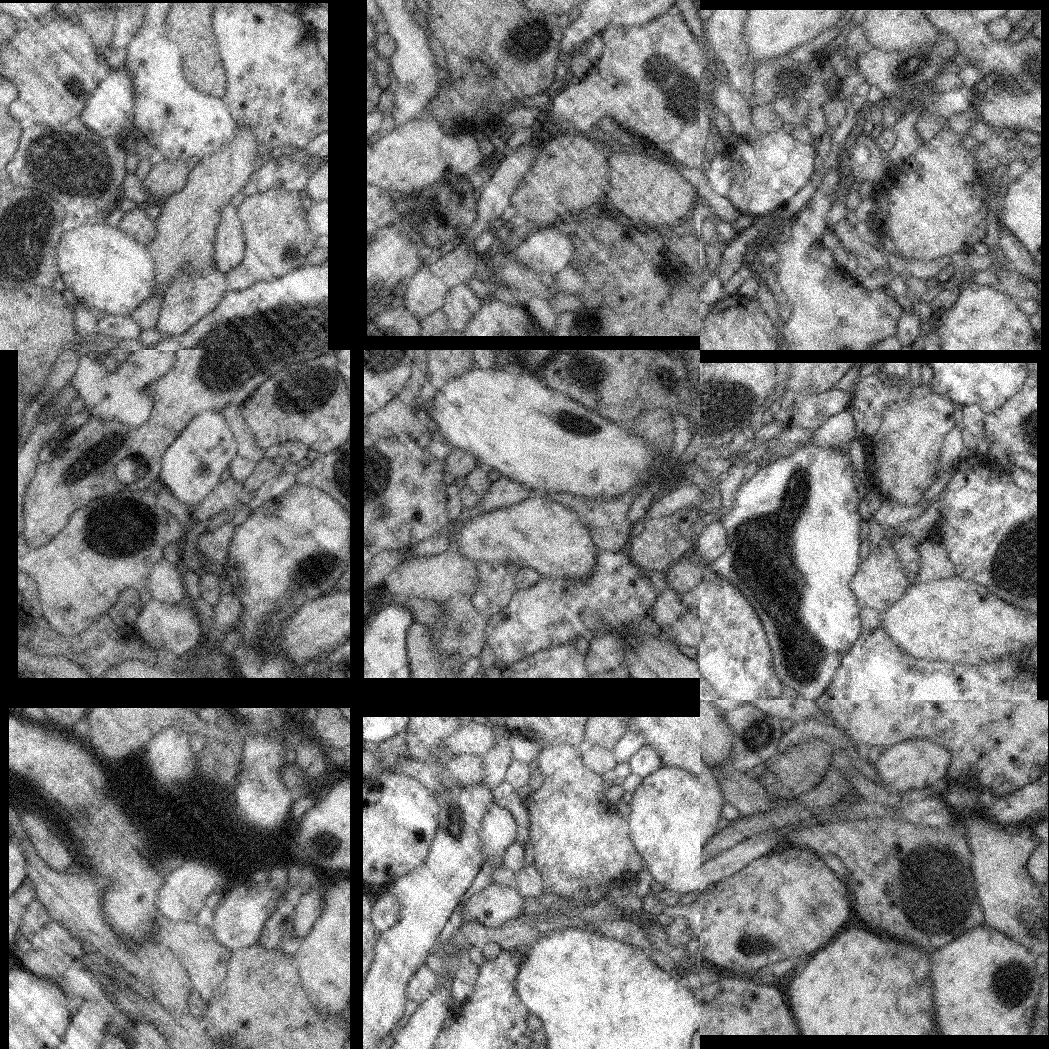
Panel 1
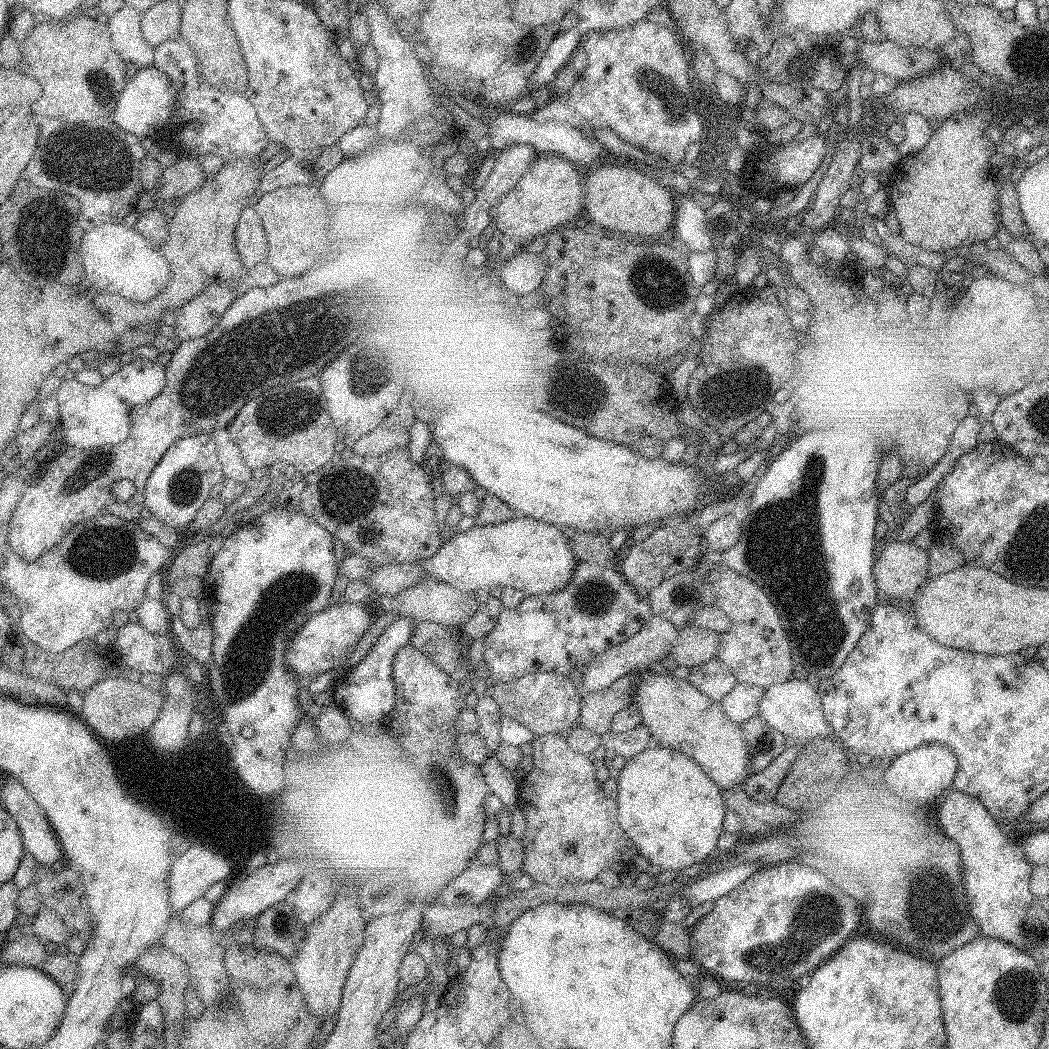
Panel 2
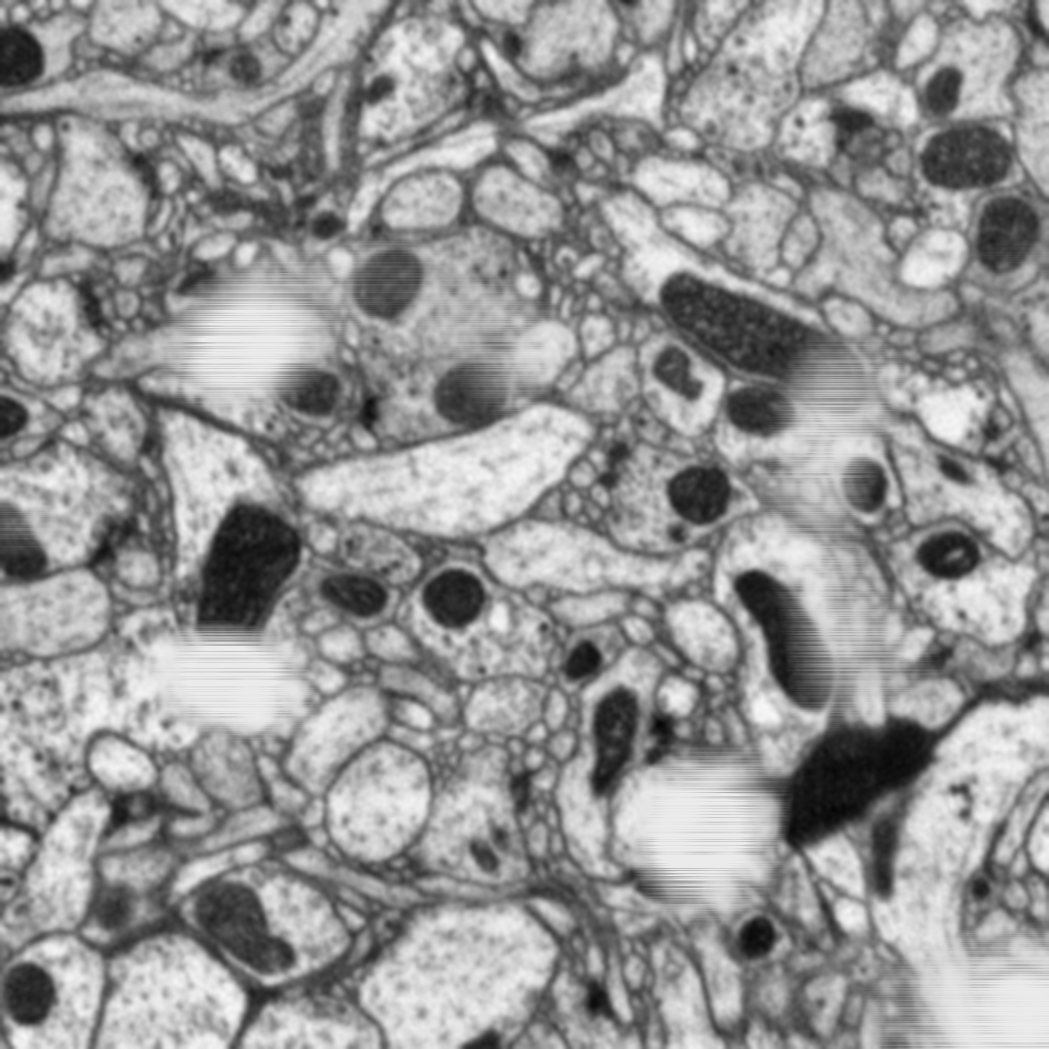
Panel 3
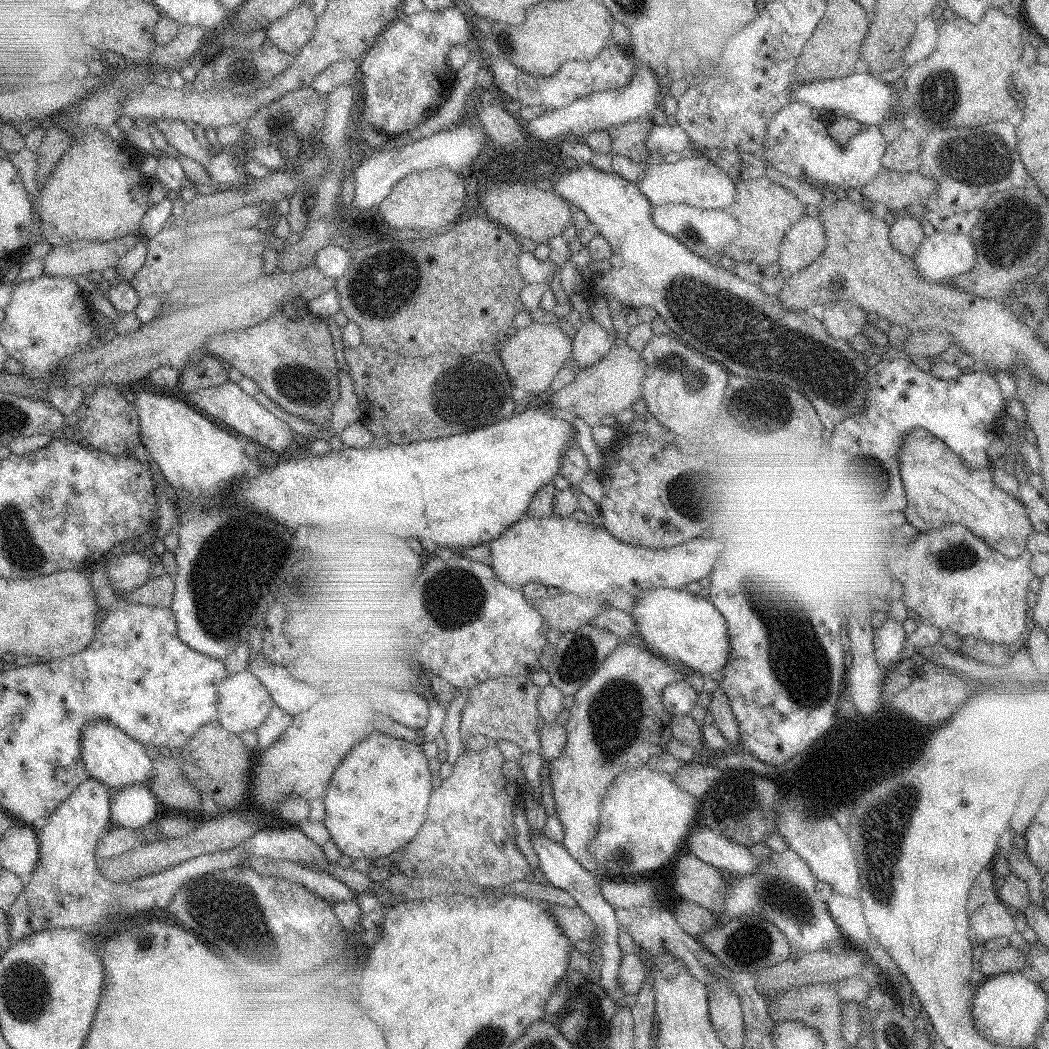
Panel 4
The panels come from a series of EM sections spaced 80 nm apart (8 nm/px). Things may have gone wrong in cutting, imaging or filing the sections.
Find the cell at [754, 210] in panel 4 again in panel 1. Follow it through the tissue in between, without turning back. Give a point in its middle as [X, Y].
[277, 234]

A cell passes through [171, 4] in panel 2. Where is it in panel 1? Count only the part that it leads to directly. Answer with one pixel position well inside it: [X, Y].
[128, 20]

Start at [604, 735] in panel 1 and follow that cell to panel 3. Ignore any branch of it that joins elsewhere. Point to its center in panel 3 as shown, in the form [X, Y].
[406, 681]

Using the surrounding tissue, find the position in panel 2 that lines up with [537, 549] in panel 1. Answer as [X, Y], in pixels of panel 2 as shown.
[523, 571]

